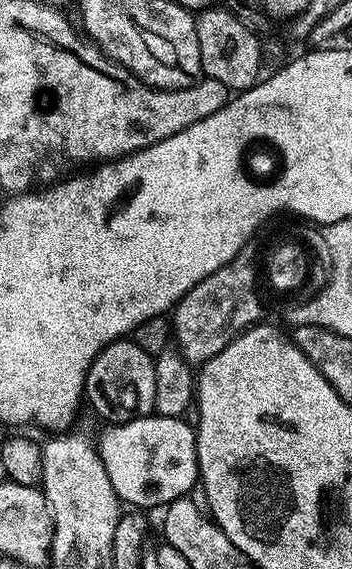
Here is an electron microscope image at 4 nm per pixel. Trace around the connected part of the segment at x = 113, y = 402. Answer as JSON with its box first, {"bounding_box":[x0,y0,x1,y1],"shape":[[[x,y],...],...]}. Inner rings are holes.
{"bounding_box":[84,339,154,423],"shape":[[[131,339],[110,342],[96,356],[84,380],[84,397],[108,423],[139,421],[154,410],[154,359]]]}

